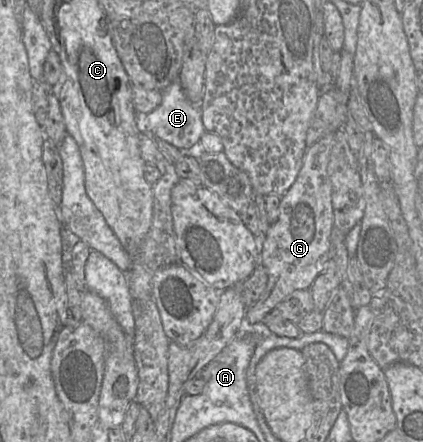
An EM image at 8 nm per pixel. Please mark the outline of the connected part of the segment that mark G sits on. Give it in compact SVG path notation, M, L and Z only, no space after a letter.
M330 132L306 149L297 179L281 197L278 220L260 240L260 265L268 274L265 291L246 311L247 325L259 324L279 303L296 290L309 289L330 260L334 227L332 188L328 175L330 152L336 132Z

